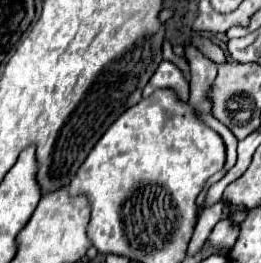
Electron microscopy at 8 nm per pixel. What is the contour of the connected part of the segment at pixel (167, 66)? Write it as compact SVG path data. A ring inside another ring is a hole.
M162 59L162 63L154 71L154 75L150 77L150 81L144 89L144 97L152 95L156 89L164 89L164 87L174 87L178 97L182 101L188 101L188 81L184 79L180 67L174 65L172 61L166 61L166 59Z

